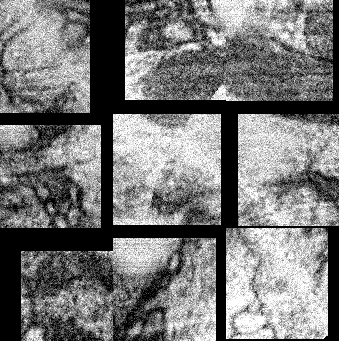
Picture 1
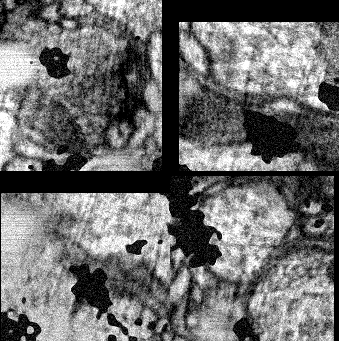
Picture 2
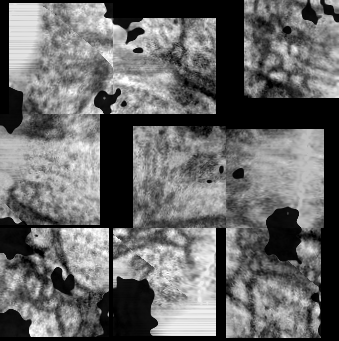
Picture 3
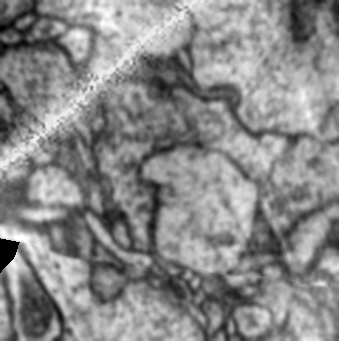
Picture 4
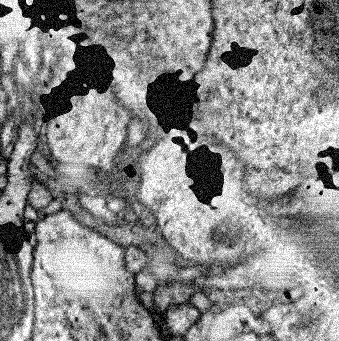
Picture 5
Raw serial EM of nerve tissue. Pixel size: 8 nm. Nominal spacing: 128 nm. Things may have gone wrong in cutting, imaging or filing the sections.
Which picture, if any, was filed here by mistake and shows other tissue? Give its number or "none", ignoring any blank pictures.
none

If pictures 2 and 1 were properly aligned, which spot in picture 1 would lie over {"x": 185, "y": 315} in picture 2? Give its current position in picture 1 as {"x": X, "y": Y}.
{"x": 0, "y": 165}

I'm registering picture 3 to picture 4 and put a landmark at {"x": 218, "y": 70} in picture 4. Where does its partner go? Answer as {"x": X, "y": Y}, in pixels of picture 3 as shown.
{"x": 204, "y": 79}

